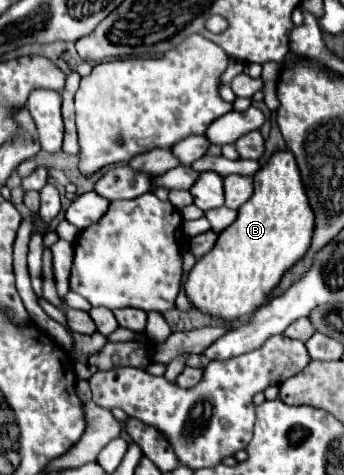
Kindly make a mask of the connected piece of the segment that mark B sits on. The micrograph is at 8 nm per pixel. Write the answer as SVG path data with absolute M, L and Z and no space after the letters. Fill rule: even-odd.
M289 151L275 153L271 161L261 167L259 173L255 173L255 193L239 209L239 217L235 219L235 223L219 233L215 247L205 257L201 257L189 271L189 277L185 281L187 299L193 307L219 321L247 317L279 285L281 275L307 253L313 237L313 223L315 217L309 207L309 199L305 195L295 157Z

